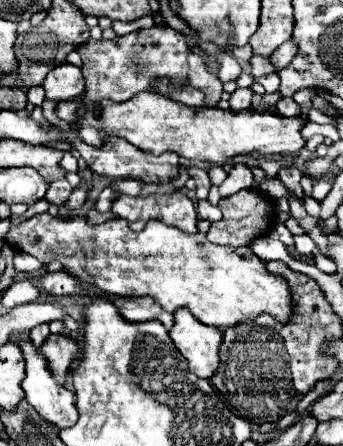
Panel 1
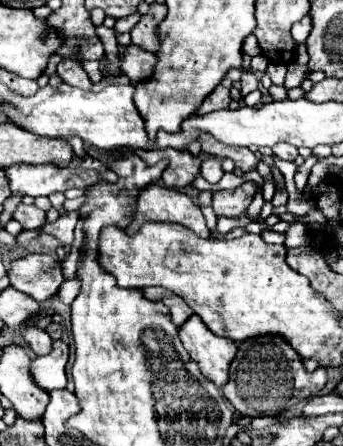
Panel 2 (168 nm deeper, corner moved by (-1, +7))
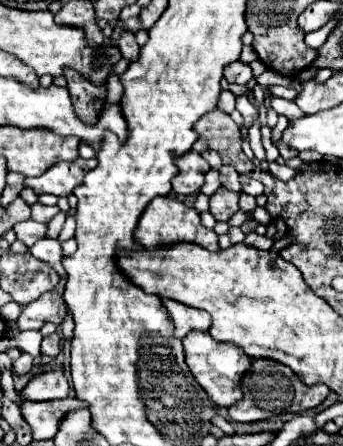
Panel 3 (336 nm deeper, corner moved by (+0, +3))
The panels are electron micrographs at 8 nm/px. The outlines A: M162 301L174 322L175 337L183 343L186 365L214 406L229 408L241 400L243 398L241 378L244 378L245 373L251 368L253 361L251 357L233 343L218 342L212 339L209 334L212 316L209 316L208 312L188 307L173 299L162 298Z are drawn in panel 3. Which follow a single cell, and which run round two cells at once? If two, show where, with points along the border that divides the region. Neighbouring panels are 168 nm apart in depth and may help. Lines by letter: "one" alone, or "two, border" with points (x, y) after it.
A: two, border (208, 332), (192, 330), (183, 340)

